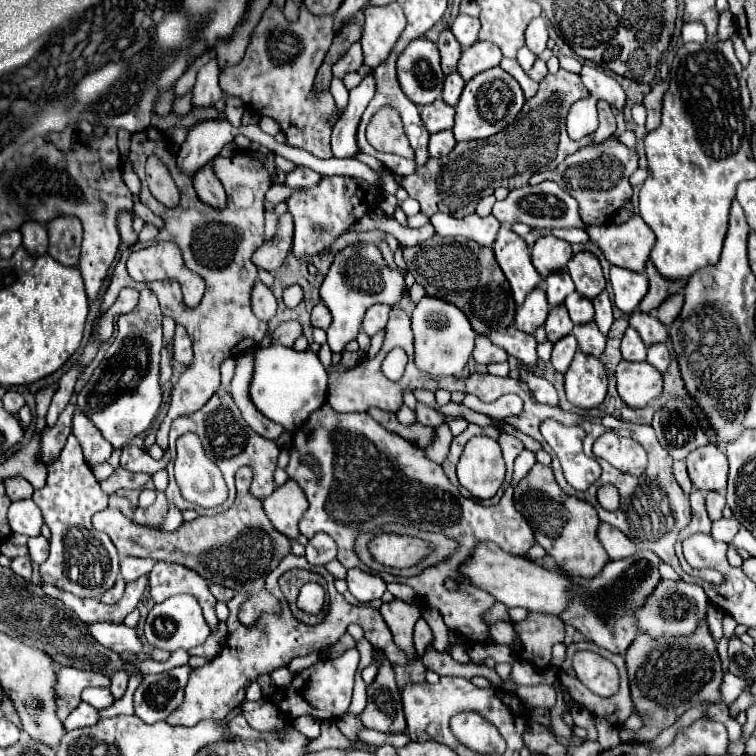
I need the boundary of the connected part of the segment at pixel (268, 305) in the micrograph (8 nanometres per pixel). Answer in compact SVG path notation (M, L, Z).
M255 282L253 290L251 290L251 304L253 304L253 312L259 320L269 322L276 315L277 301L273 292L263 284L263 282Z

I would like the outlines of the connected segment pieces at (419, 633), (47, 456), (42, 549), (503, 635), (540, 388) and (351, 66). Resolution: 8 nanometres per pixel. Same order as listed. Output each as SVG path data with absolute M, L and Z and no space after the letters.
M419 618L415 624L415 650L419 652L419 658L423 658L429 648L433 648L433 632L427 622Z
M69 404L57 418L55 426L49 426L41 432L41 448L39 448L39 456L43 460L43 464L49 464L53 460L59 458L67 436L71 434L71 416L73 416L73 406Z
M45 536L29 538L27 550L29 550L29 556L31 556L33 564L43 564L47 560L47 556L49 556L49 540Z
M499 620L499 622L495 622L495 624L489 626L489 634L491 634L491 638L497 644L511 644L511 640L515 636L515 630L513 630L513 624L511 622Z
M521 368L521 378L527 382L527 386L537 402L549 404L549 406L557 406L559 404L559 396L551 382L547 382L545 378L535 376L533 372L527 372L525 368Z
M353 44L347 54L333 66L333 76L343 78L349 72L357 72L363 66L363 54L361 54L361 44Z

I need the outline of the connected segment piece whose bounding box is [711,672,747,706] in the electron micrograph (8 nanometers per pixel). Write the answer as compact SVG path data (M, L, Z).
M725 672L723 684L721 684L721 698L719 698L719 702L711 702L711 706L713 704L727 704L729 706L731 702L735 702L741 696L745 686L747 686L747 680L739 680L731 672Z

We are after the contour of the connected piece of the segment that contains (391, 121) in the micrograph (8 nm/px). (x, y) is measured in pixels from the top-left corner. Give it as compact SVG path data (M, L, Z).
M391 106L379 108L379 112L371 118L367 126L367 140L379 152L391 152L408 159L414 158L414 150L403 132L401 116Z

